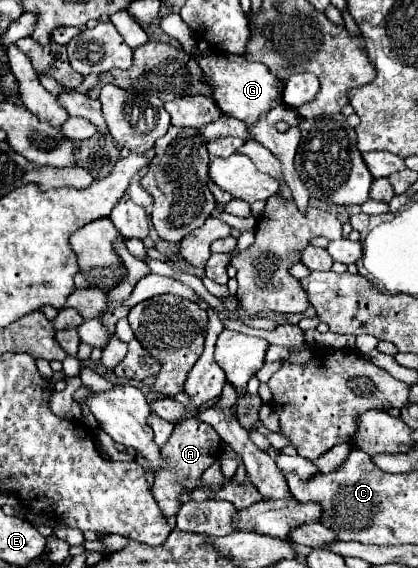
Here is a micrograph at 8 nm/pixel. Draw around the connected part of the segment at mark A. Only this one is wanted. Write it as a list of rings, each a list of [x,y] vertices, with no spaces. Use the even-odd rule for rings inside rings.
[[[188,417],[182,423],[174,425],[174,431],[170,435],[170,439],[166,441],[166,445],[162,447],[162,467],[158,469],[158,475],[154,479],[154,487],[152,487],[152,495],[162,511],[162,515],[168,519],[172,515],[178,515],[182,503],[180,503],[180,495],[186,493],[186,489],[182,487],[184,479],[192,479],[198,481],[202,477],[202,473],[218,459],[218,453],[222,449],[222,441],[220,435],[208,425],[198,421],[196,417]]]

